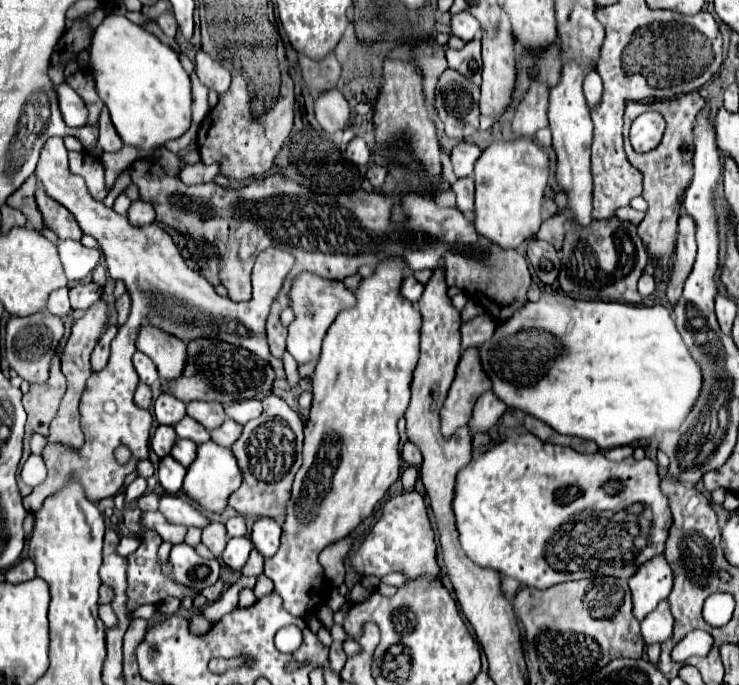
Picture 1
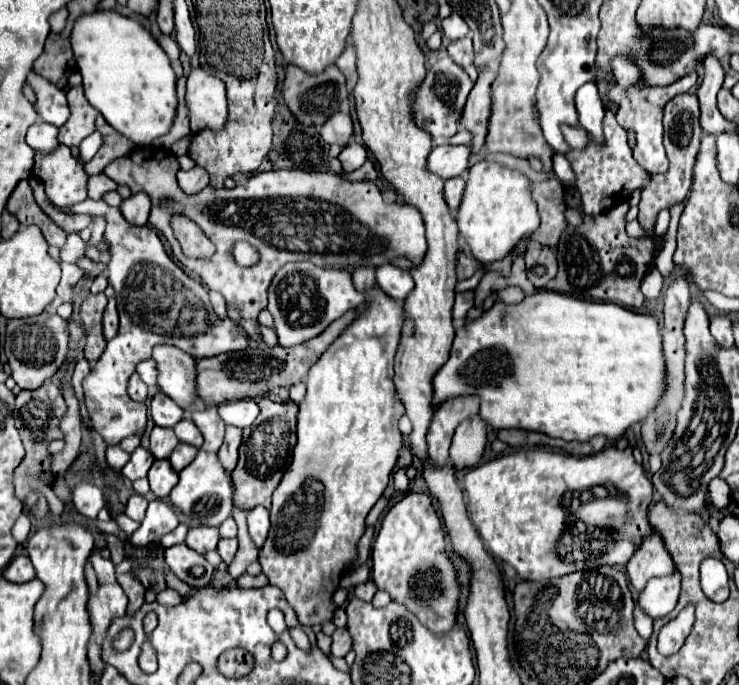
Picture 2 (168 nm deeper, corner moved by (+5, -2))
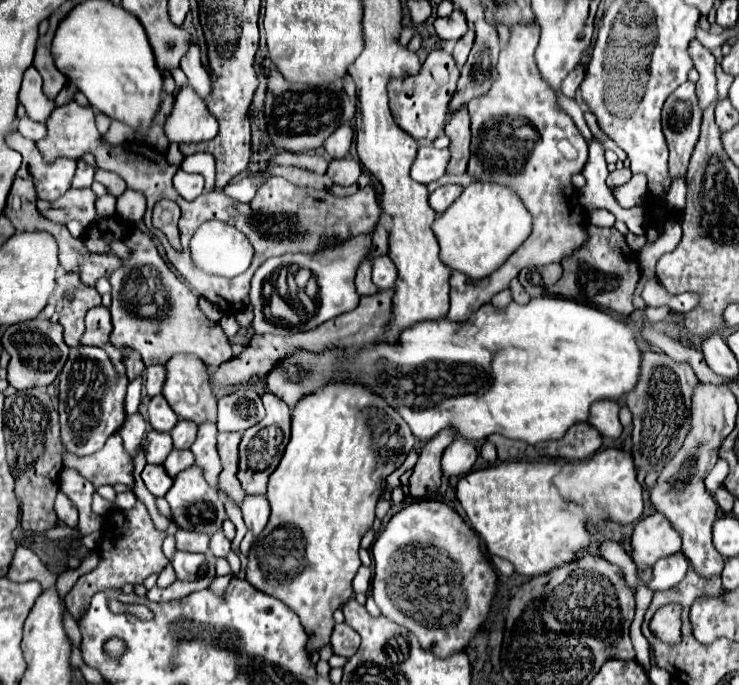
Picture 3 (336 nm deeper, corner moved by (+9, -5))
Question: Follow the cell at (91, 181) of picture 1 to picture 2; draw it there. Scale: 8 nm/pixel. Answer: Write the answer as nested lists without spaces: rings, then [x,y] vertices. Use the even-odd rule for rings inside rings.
[[[65,145],[49,153],[35,149],[31,177],[45,185],[47,197],[57,207],[69,207],[87,199],[87,173]]]

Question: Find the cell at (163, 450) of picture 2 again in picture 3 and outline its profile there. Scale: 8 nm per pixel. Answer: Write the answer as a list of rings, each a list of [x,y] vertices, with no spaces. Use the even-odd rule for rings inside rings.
[[[151,430],[145,438],[145,458],[149,464],[163,464],[169,452],[173,450],[171,438],[167,432]]]

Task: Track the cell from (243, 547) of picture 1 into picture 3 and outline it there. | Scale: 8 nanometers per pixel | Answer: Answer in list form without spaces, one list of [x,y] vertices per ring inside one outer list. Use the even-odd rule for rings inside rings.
[[[219,530],[219,532],[215,532],[213,536],[211,536],[211,544],[209,544],[209,550],[217,556],[217,558],[225,558],[231,550],[229,550],[229,540],[223,536],[223,532]]]

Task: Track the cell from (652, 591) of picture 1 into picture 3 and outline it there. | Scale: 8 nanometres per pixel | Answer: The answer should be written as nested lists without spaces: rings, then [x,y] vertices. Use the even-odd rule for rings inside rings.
[[[655,512],[643,518],[631,536],[631,558],[639,572],[651,568],[657,560],[681,552],[681,536],[671,528],[663,514]]]

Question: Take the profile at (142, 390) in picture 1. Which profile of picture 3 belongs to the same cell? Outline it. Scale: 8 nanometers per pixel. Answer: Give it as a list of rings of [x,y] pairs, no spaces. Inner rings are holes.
[[[129,352],[127,358],[123,360],[123,364],[125,364],[125,368],[127,368],[127,378],[129,378],[129,382],[135,380],[137,376],[141,376],[143,370],[145,370],[145,364],[141,362],[139,354],[135,354],[135,352]]]

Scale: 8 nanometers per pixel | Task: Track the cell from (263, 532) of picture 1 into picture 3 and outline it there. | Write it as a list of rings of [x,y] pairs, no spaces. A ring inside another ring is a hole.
[[[245,496],[241,504],[243,520],[247,530],[253,532],[253,536],[259,536],[269,520],[269,502],[265,496]]]

